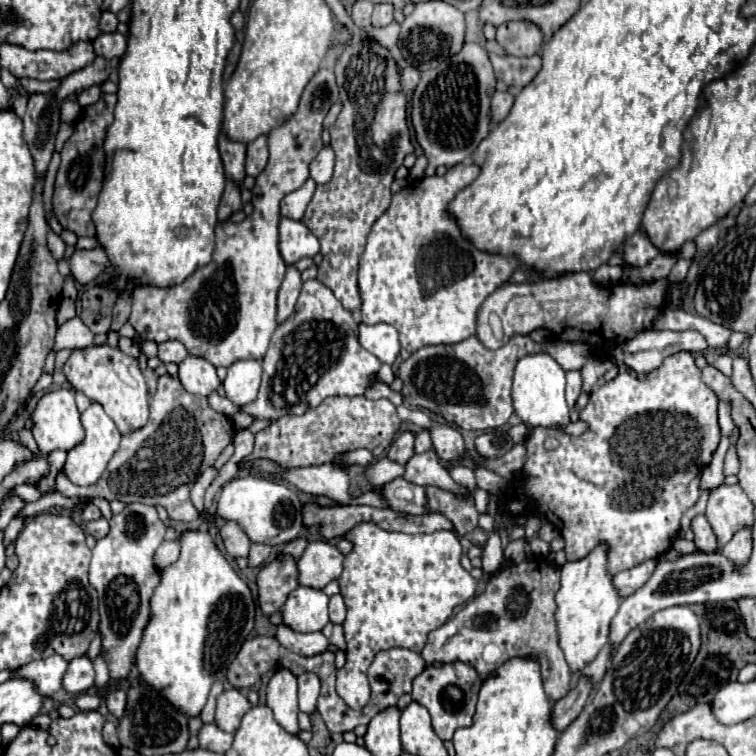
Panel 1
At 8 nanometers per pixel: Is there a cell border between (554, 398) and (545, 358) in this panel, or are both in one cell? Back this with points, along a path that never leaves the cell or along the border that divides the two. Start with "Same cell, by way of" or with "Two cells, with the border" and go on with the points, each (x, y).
Same cell, by way of (547, 380)

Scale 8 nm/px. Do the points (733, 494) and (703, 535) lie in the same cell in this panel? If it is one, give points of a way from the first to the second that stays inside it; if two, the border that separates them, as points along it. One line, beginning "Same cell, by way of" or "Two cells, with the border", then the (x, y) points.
Two cells, with the border (705, 515), (706, 519), (708, 520), (708, 523), (712, 526), (712, 529), (716, 534), (717, 542), (721, 543), (722, 545)

